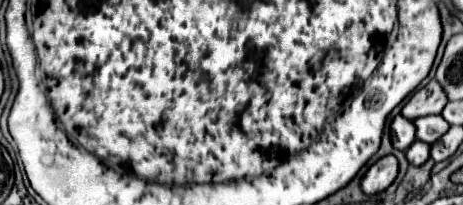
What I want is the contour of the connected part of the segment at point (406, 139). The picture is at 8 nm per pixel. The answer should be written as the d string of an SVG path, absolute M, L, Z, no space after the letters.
M402 115L394 117L390 129L392 129L392 145L396 149L400 149L400 151L406 151L414 143L414 139L416 139L414 121L410 121L410 119L402 117Z

